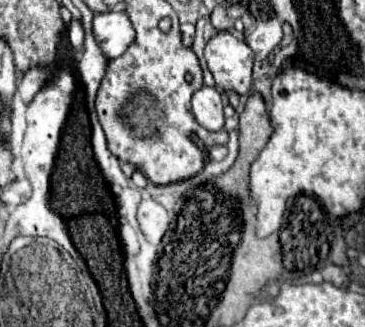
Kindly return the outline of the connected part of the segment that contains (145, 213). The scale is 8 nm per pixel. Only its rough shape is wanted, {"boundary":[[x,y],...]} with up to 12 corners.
{"boundary":[[145,198],[137,220],[145,238],[157,246],[169,214],[159,202]]}

